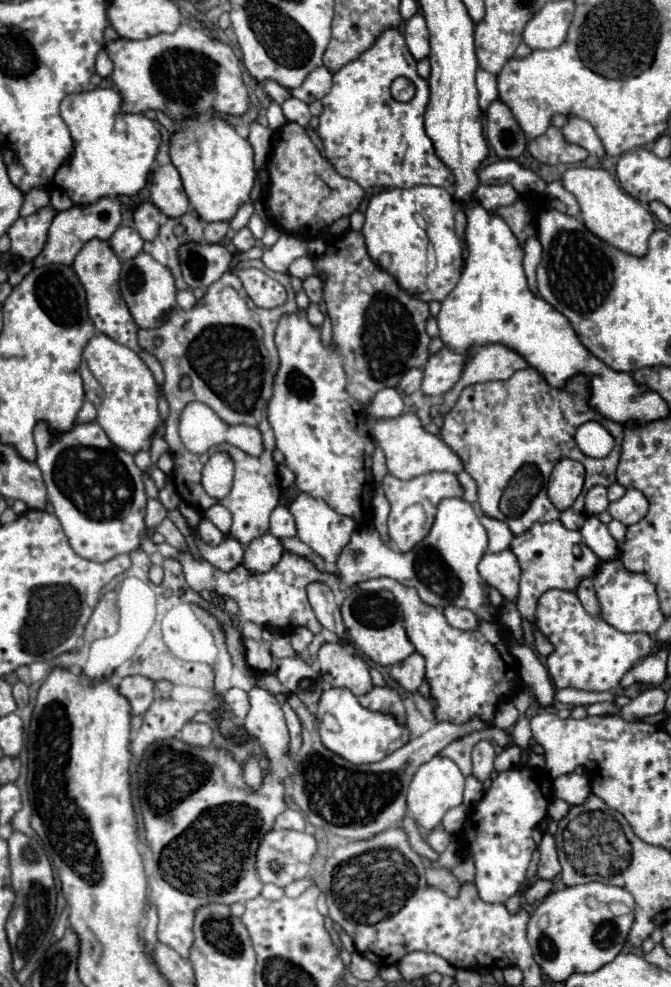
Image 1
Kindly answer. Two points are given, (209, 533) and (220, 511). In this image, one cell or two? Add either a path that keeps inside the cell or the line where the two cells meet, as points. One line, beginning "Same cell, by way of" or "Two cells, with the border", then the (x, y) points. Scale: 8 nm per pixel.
Two cells, with the border (202, 517), (207, 518), (207, 520), (210, 520), (213, 524), (215, 524), (215, 526), (217, 526), (217, 528), (219, 528), (219, 530), (224, 535)

